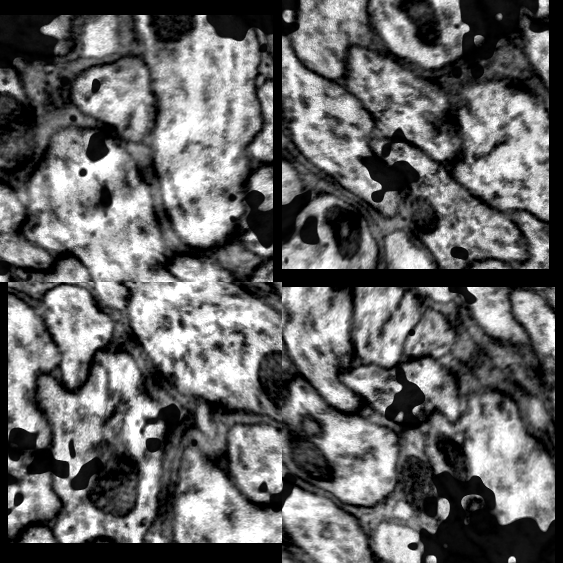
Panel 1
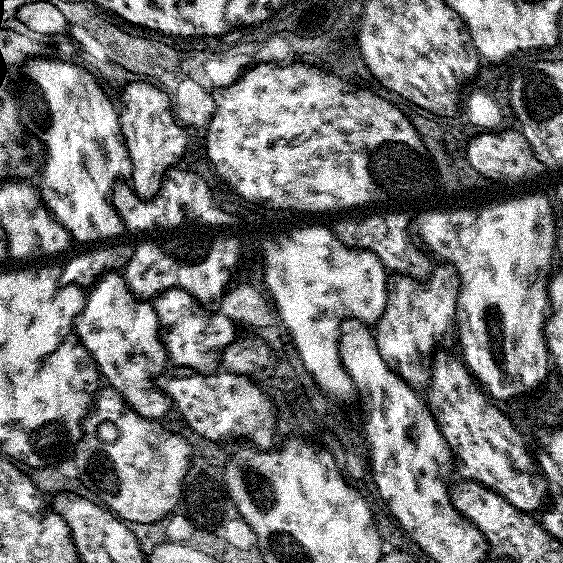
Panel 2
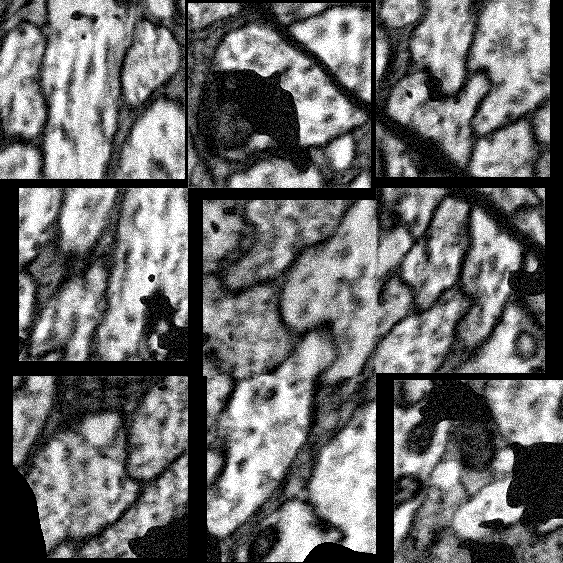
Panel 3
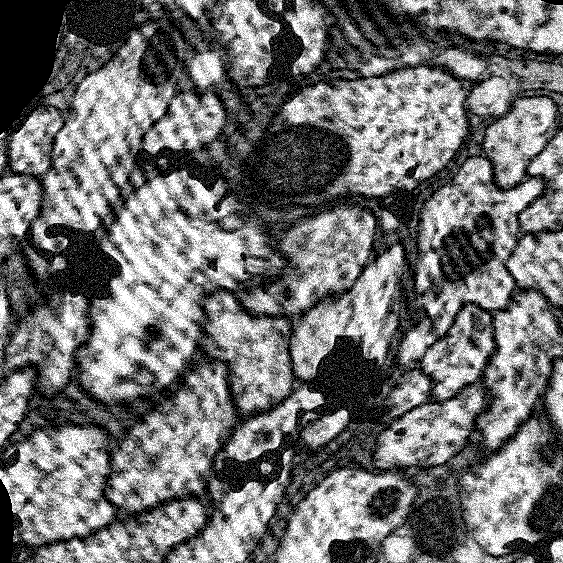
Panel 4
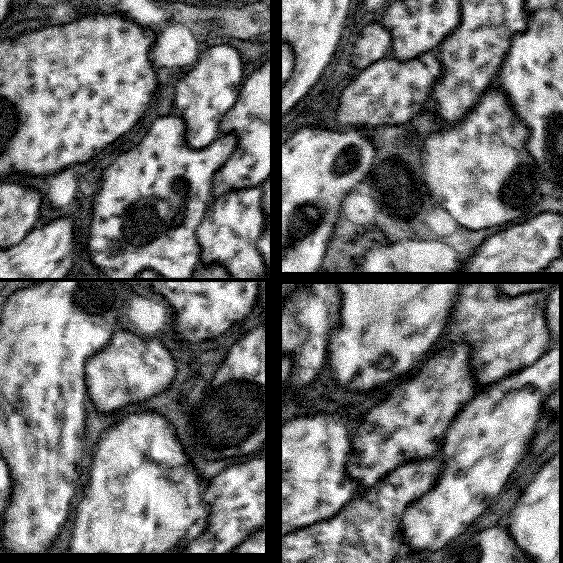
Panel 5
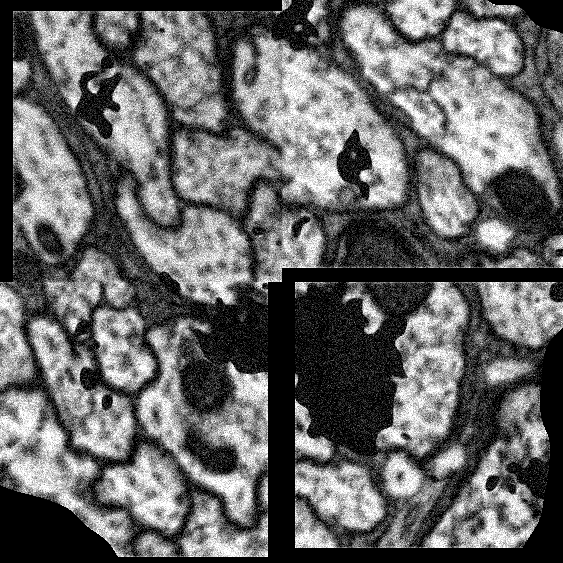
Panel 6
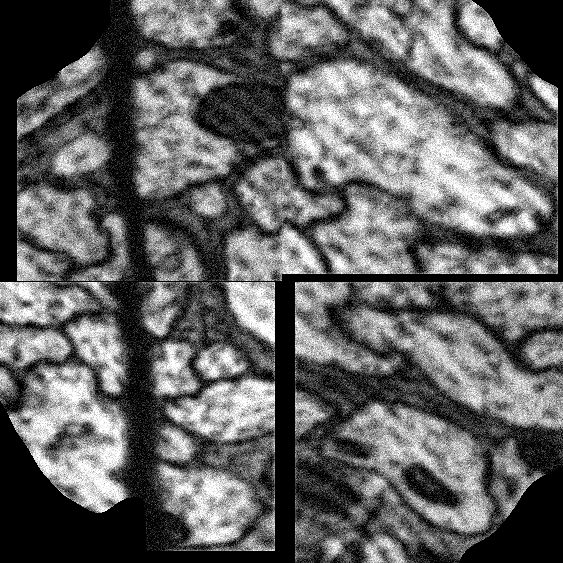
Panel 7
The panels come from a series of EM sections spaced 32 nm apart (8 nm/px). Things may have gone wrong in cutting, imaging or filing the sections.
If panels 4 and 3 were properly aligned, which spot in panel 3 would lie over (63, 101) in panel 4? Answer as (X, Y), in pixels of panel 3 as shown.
(37, 16)

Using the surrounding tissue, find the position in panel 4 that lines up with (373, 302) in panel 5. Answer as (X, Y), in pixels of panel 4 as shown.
(122, 323)

